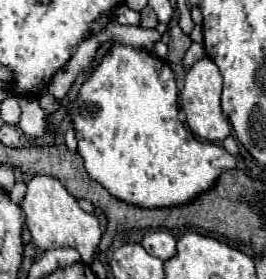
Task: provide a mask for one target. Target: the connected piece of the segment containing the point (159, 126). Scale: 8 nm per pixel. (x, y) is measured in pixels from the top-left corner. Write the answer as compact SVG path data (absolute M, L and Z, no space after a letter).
M111 43L107 57L101 59L101 63L81 85L77 99L69 109L69 117L79 141L77 151L85 161L89 177L101 183L113 197L131 205L173 207L189 203L199 193L211 189L223 171L235 169L235 157L229 155L221 145L207 141L199 143L193 133L187 131L183 123L179 123L173 71L167 61L145 49Z

